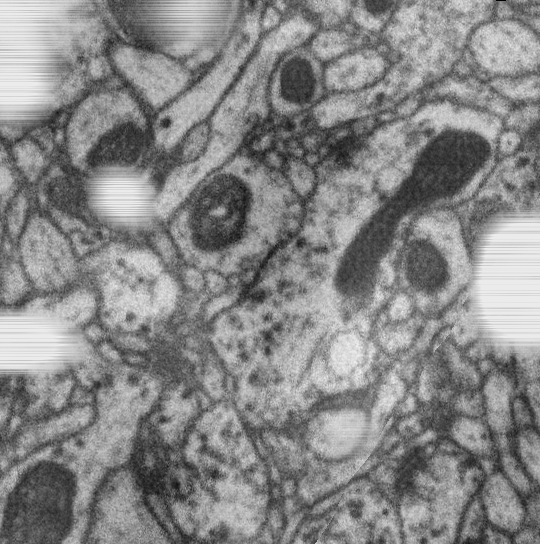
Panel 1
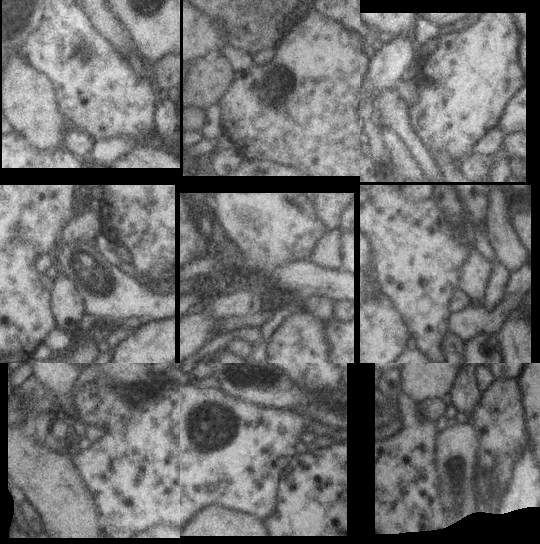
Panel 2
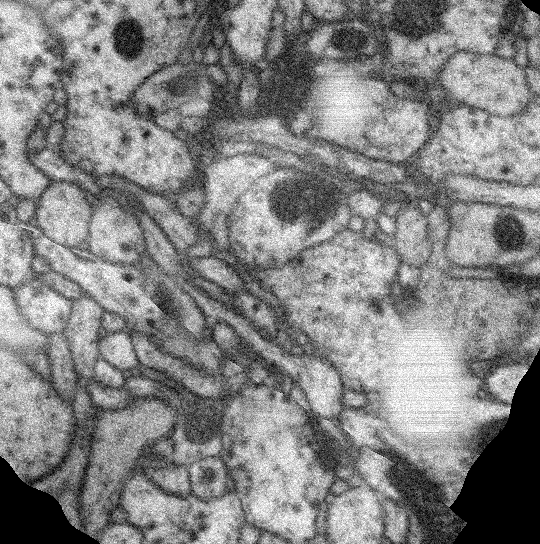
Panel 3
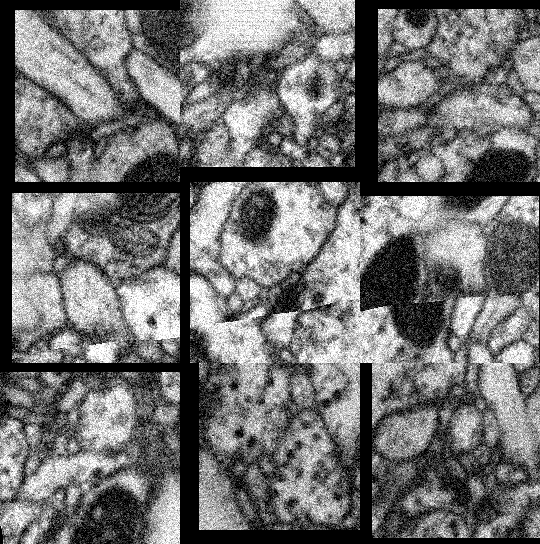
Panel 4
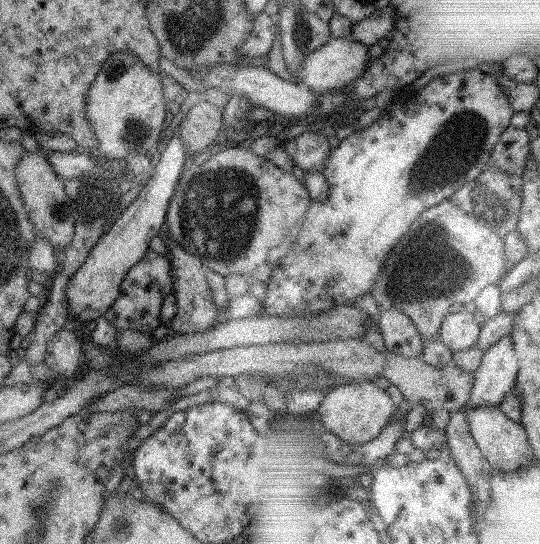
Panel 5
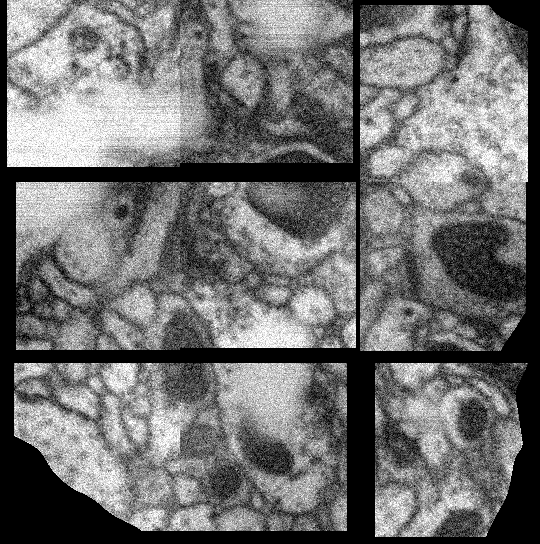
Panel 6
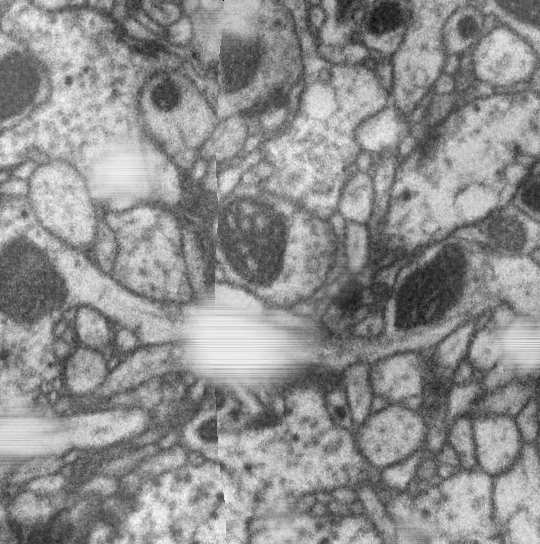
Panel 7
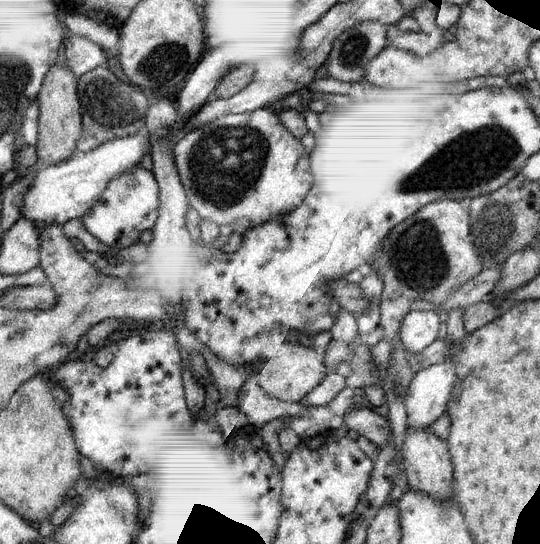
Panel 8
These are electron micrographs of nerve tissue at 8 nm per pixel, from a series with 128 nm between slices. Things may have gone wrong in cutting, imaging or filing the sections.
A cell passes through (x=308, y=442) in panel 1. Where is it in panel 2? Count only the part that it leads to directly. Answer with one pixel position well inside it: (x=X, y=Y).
(x=430, y=373)

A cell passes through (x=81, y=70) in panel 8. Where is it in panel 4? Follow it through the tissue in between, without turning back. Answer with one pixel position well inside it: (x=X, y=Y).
(x=55, y=173)

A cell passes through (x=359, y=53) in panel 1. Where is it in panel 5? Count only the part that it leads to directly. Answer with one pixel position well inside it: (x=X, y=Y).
(x=341, y=63)

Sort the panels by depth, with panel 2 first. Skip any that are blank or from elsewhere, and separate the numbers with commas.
2, 3, 7, 6, 5, 8, 1, 4

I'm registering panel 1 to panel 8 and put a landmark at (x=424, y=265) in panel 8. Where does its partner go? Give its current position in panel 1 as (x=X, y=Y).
(x=435, y=283)

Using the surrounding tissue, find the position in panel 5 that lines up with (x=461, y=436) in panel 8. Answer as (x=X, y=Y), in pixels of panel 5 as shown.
(x=536, y=418)

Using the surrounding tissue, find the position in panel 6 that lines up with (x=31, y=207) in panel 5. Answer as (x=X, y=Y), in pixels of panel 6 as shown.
(x=376, y=45)

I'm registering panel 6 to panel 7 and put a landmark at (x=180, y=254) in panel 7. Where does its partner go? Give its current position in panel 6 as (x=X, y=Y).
(x=330, y=131)

